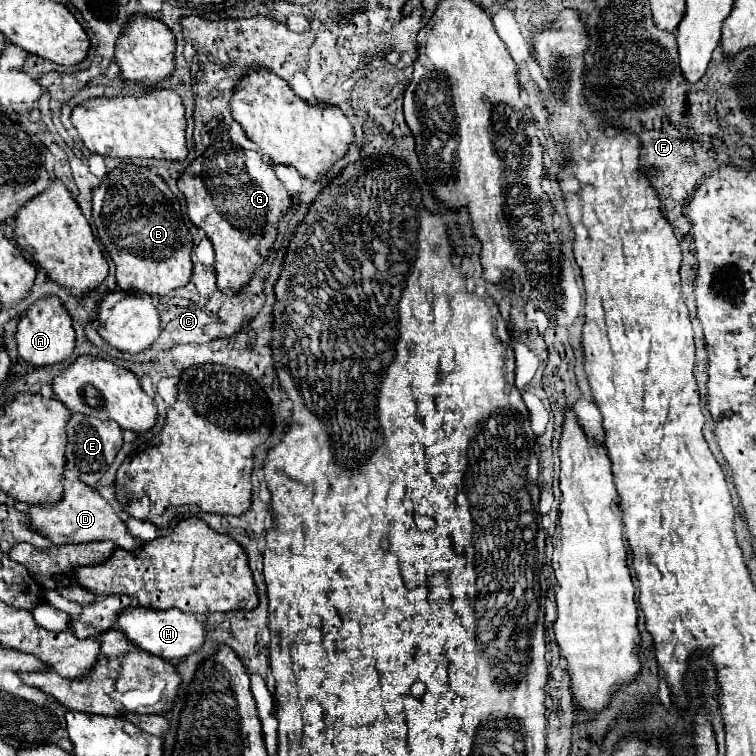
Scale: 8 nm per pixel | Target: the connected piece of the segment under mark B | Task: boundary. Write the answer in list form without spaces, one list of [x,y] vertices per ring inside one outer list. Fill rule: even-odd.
[[[121,163],[113,171],[109,171],[97,185],[97,189],[93,189],[93,221],[97,225],[97,235],[105,251],[117,267],[117,285],[123,291],[165,295],[171,289],[183,287],[183,283],[189,281],[193,239],[185,227],[177,197],[169,191],[167,183],[151,167]]]

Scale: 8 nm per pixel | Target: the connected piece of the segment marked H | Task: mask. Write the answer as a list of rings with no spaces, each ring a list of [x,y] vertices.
[[[129,607],[117,615],[119,631],[139,649],[149,655],[157,655],[161,659],[181,659],[195,653],[205,637],[205,627],[195,619],[195,615],[187,615],[179,609],[147,609],[147,607]]]

